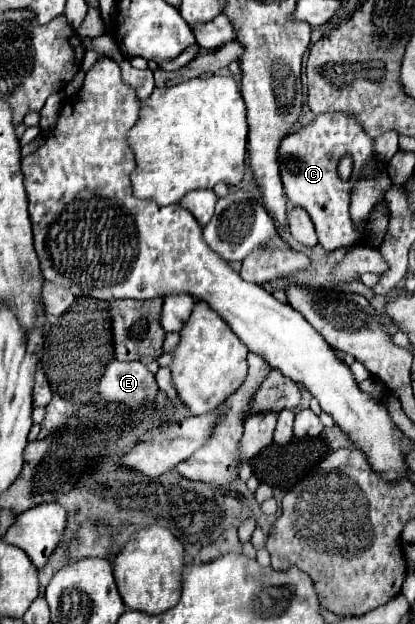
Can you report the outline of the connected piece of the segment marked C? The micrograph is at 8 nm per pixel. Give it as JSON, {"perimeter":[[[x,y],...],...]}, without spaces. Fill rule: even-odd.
{"perimeter":[[[320,114],[298,130],[284,138],[280,146],[280,176],[292,206],[300,206],[310,214],[314,222],[318,242],[326,250],[350,248],[354,244],[364,244],[370,238],[368,226],[356,228],[350,218],[350,198],[352,190],[362,180],[376,180],[380,176],[380,164],[384,160],[376,154],[374,138],[364,130],[362,122],[354,114]],[[342,158],[352,158],[352,174],[348,180],[338,176],[338,164]]]}

